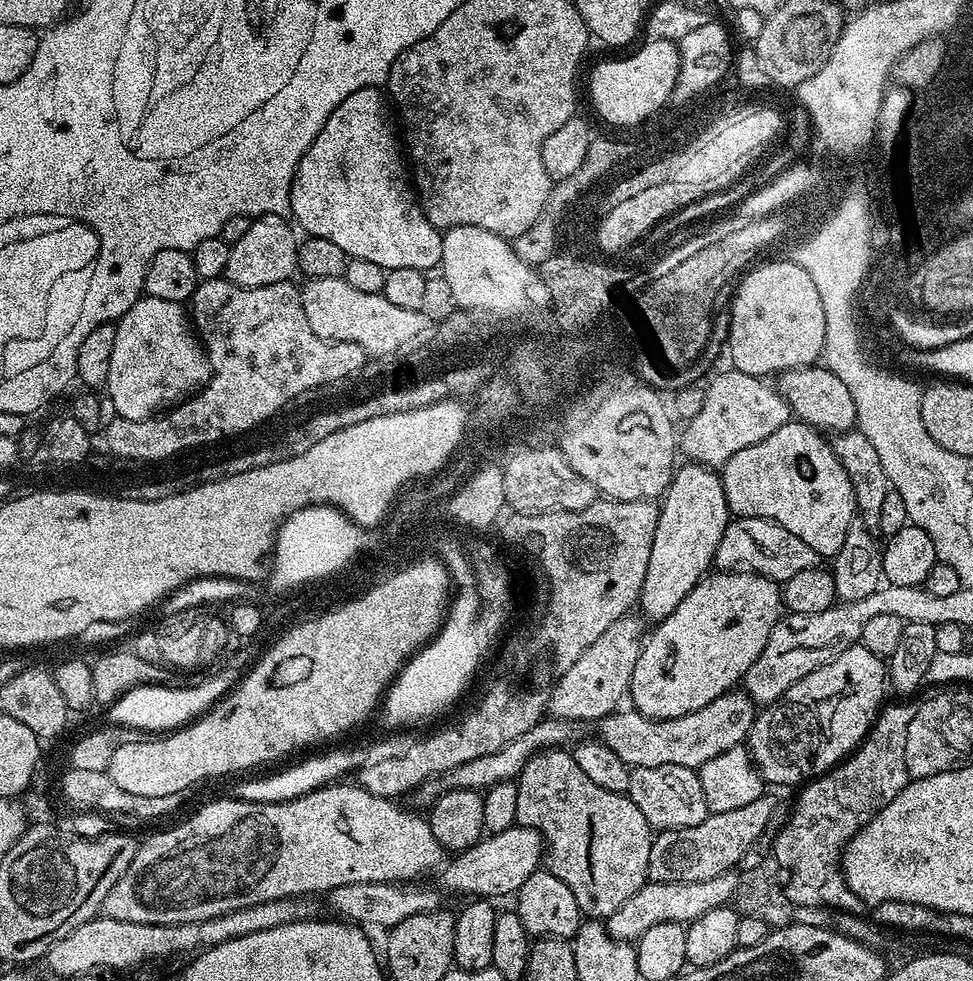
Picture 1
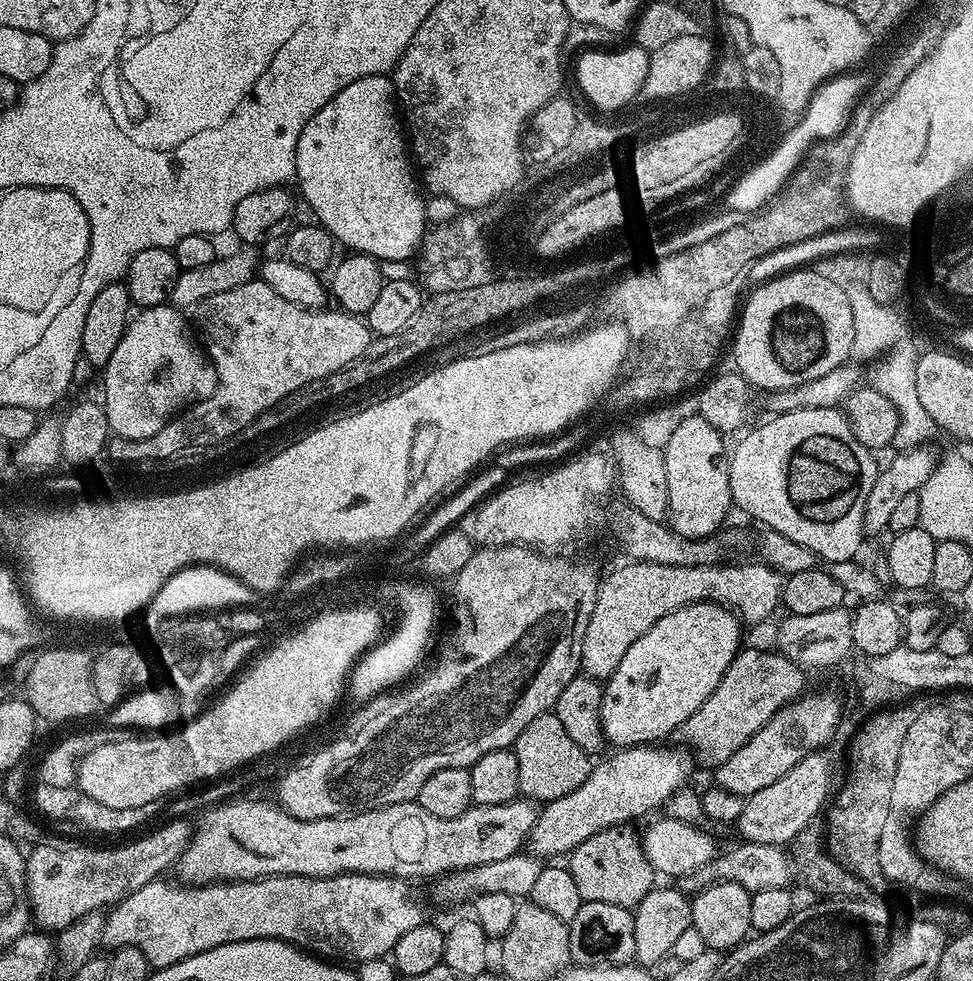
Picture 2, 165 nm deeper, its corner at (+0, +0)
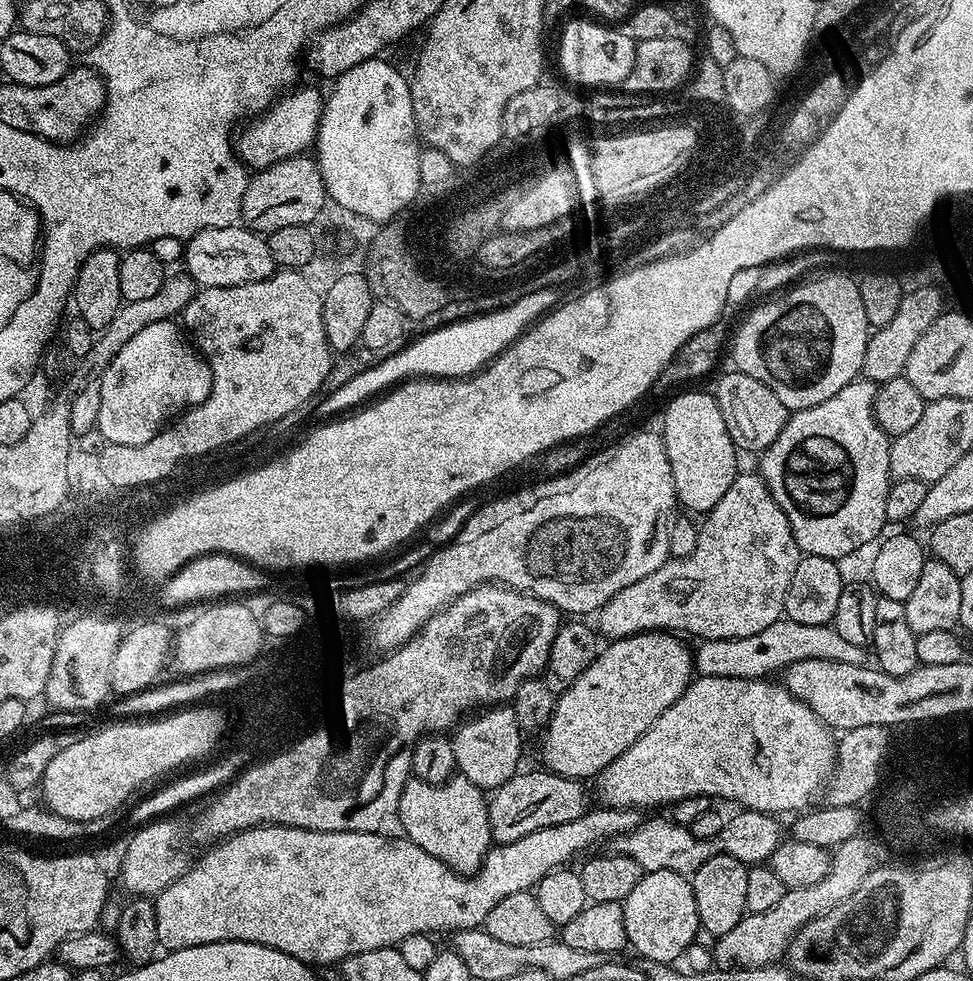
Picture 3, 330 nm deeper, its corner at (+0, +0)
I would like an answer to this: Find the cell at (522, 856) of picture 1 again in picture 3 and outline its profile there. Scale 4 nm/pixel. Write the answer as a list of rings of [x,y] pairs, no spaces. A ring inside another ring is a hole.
[[[696,676],[692,683],[689,684],[687,690],[680,695],[678,702],[674,702],[674,706],[667,708],[652,723],[650,730],[646,730],[646,734],[642,734],[642,738],[635,740],[621,756],[614,758],[614,762],[610,762],[610,766],[606,766],[601,770],[598,779],[595,781],[595,784],[597,783],[596,792],[600,795],[599,803],[605,808],[638,808],[647,810],[647,808],[656,808],[659,804],[665,804],[665,806],[679,804],[681,800],[691,796],[707,796],[709,798],[721,796],[724,800],[733,800],[734,803],[740,804],[736,806],[749,812],[766,812],[769,814],[781,814],[780,812],[803,813],[812,804],[810,802],[815,798],[816,791],[819,788],[821,791],[825,787],[826,781],[831,777],[834,765],[838,760],[838,744],[828,725],[823,724],[816,717],[814,710],[810,710],[810,706],[806,706],[801,700],[790,695],[783,683],[776,682],[776,684],[771,684],[772,682],[768,678],[747,680],[746,678]]]

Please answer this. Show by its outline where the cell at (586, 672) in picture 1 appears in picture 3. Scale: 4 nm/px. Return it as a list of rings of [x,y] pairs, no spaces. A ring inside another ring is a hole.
[[[741,471],[734,478],[730,490],[726,490],[722,502],[710,509],[703,520],[699,525],[698,542],[689,556],[668,559],[654,570],[654,574],[646,574],[646,578],[634,582],[634,586],[618,590],[610,602],[602,605],[598,613],[601,637],[608,636],[604,638],[609,641],[621,640],[639,632],[669,628],[680,634],[688,631],[700,640],[750,638],[750,634],[759,634],[784,616],[786,590],[790,578],[794,578],[794,569],[798,567],[802,553],[786,514],[782,514],[782,506],[774,502],[763,478],[755,471]]]

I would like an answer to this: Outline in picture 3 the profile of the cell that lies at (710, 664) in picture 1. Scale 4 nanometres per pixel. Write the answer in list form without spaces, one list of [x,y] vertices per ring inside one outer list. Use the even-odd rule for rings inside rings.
[[[657,630],[655,632],[639,632],[636,636],[627,636],[621,640],[613,640],[605,643],[597,651],[594,662],[590,662],[590,666],[586,666],[586,670],[582,670],[582,674],[578,674],[578,678],[574,678],[574,682],[568,688],[563,689],[556,697],[556,705],[552,711],[552,716],[548,720],[546,727],[543,729],[544,745],[540,748],[540,756],[544,759],[543,767],[550,772],[556,772],[560,776],[573,776],[576,780],[587,781],[588,776],[591,778],[599,777],[603,768],[610,766],[610,762],[614,762],[614,758],[618,758],[628,749],[638,738],[642,738],[642,734],[646,734],[646,730],[650,730],[650,726],[658,719],[670,706],[674,706],[674,702],[678,702],[678,698],[687,690],[689,684],[694,679],[694,652],[691,647],[687,648],[680,640],[679,635],[673,634],[668,630]]]

